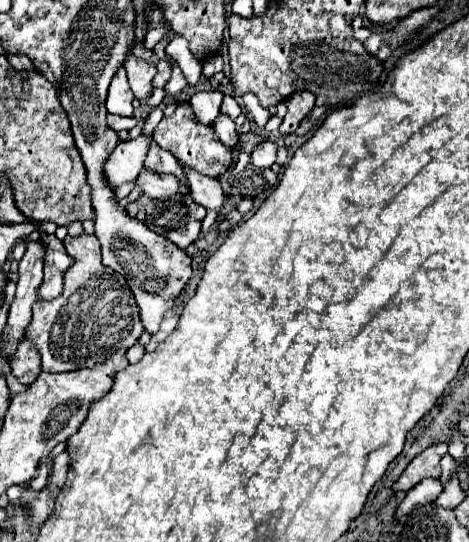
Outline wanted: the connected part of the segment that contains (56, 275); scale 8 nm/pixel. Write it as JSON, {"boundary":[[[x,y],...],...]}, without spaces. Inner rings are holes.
{"boundary":[[[39,228],[39,240],[45,246],[45,256],[43,256],[43,270],[45,270],[45,280],[39,288],[39,298],[43,300],[51,300],[55,296],[61,294],[63,288],[63,274],[67,272],[69,264],[73,264],[73,260],[69,260],[69,254],[65,252],[63,244],[55,238],[45,234]]]}

